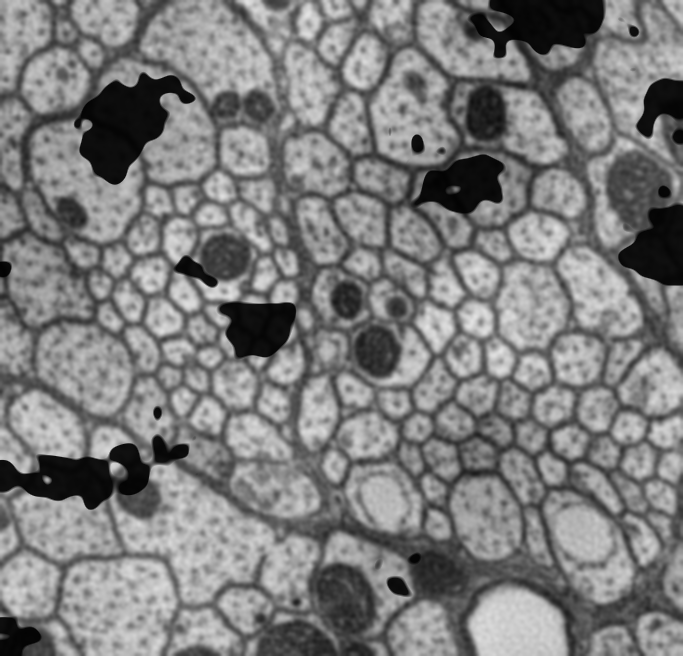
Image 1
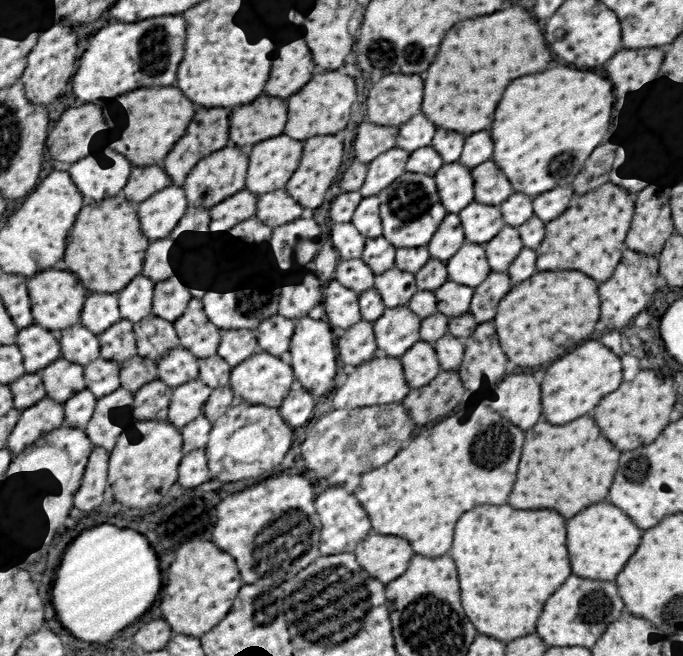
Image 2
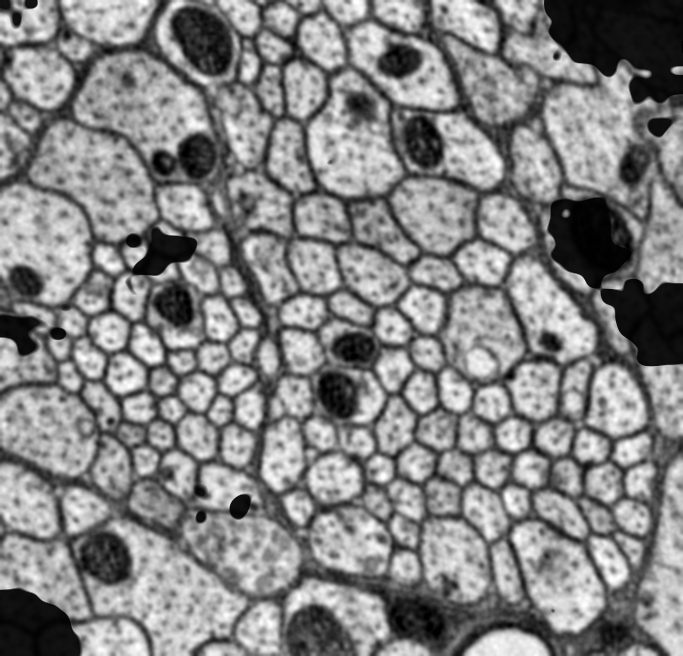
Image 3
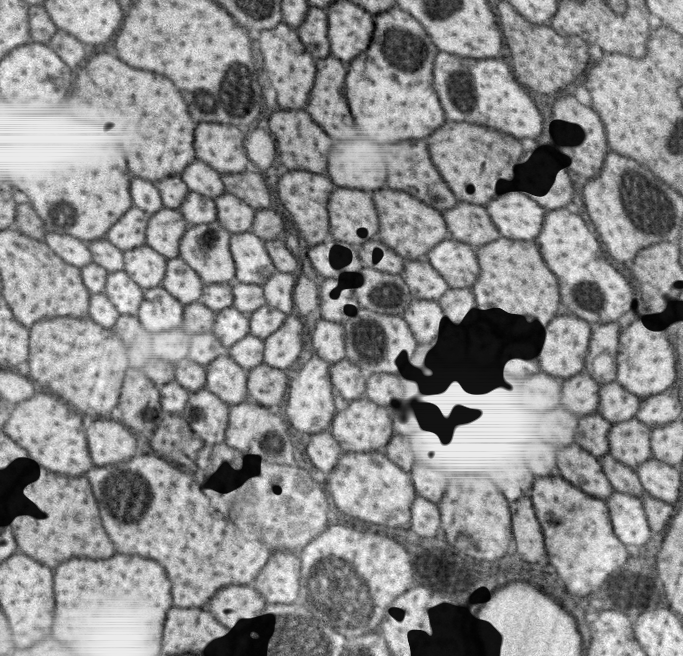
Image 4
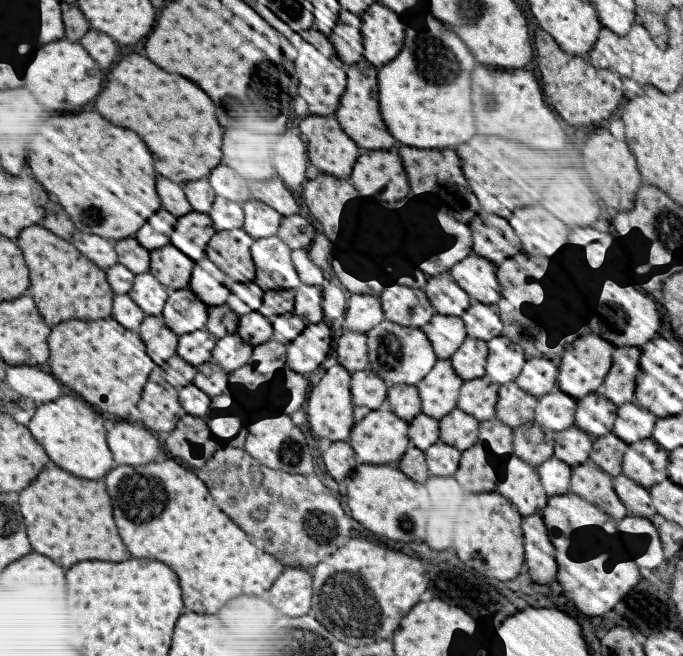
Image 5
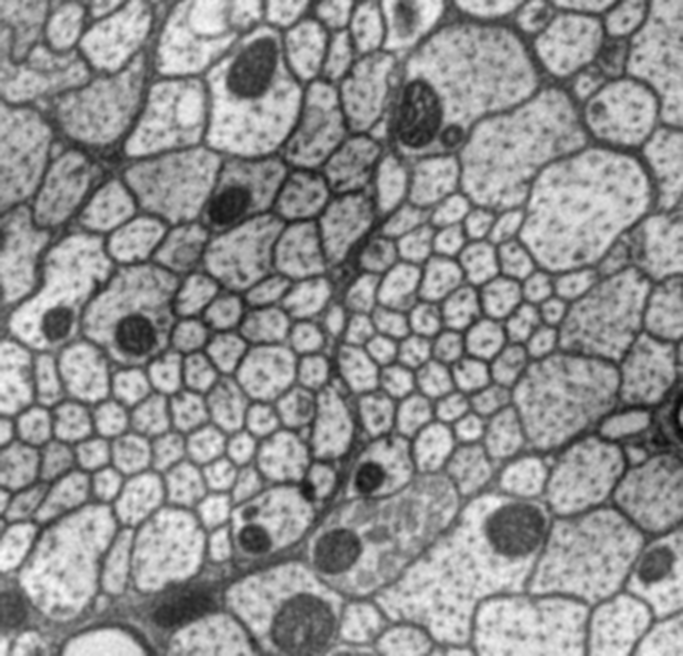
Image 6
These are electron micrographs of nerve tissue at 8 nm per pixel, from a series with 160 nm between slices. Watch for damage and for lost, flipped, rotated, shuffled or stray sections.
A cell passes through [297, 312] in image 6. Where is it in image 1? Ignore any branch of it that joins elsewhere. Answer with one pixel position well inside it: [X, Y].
[361, 262]

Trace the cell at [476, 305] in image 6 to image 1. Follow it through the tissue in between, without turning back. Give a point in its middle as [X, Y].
[181, 291]

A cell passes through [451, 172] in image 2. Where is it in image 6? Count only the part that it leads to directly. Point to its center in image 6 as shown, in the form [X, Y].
[478, 260]

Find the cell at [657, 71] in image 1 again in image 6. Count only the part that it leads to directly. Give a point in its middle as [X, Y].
[7, 147]

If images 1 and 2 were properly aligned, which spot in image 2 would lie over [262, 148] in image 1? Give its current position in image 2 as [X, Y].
[378, 94]

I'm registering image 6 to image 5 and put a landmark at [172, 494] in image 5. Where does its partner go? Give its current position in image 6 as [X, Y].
[489, 525]

